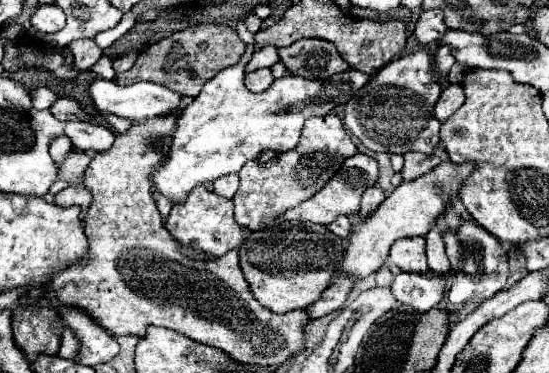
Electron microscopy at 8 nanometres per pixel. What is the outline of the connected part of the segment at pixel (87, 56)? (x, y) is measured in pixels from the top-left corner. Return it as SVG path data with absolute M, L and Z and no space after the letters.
M79 39L79 41L73 41L69 45L69 49L73 51L75 55L75 69L79 71L87 71L91 69L99 57L103 55L103 51L93 43L93 39Z

